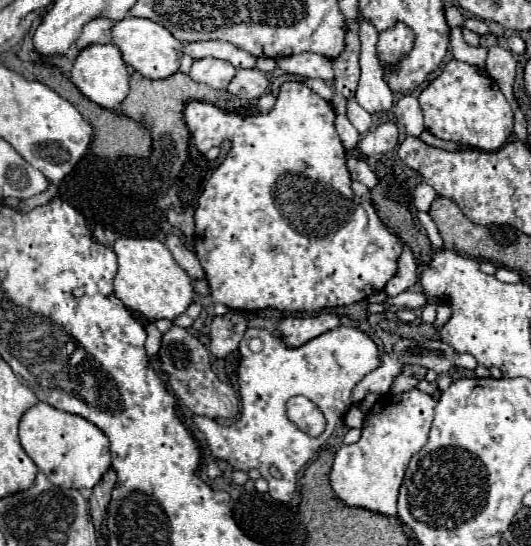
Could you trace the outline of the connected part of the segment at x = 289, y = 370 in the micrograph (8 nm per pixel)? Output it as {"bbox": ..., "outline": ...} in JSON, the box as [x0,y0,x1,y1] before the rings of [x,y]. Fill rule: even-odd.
{"bbox":[194,327,380,503],"outline":[[[250,327],[244,333],[244,339],[240,341],[238,351],[240,351],[238,391],[240,391],[240,399],[242,399],[242,415],[240,415],[240,419],[226,427],[226,425],[218,425],[214,419],[194,415],[194,425],[206,435],[206,443],[208,443],[212,455],[216,459],[224,459],[234,469],[244,471],[244,473],[248,473],[250,469],[258,469],[262,473],[262,479],[268,483],[270,497],[276,499],[276,501],[280,501],[280,503],[288,503],[292,499],[294,491],[296,491],[298,471],[326,443],[326,439],[334,431],[334,425],[346,413],[344,409],[348,409],[352,405],[352,389],[354,389],[354,385],[358,381],[362,381],[362,377],[366,373],[370,373],[372,369],[376,369],[380,365],[378,349],[376,349],[374,341],[366,333],[362,333],[362,331],[354,329],[354,327],[336,327],[332,331],[326,331],[326,333],[310,339],[302,347],[288,347],[282,337],[272,335],[268,329]],[[296,395],[308,397],[324,413],[324,417],[326,417],[326,429],[324,429],[322,435],[310,437],[310,435],[306,435],[304,431],[301,431],[288,419],[288,415],[286,415],[286,401],[290,397],[296,397]],[[270,467],[276,467],[282,473],[282,477],[274,479],[270,475]]]}

